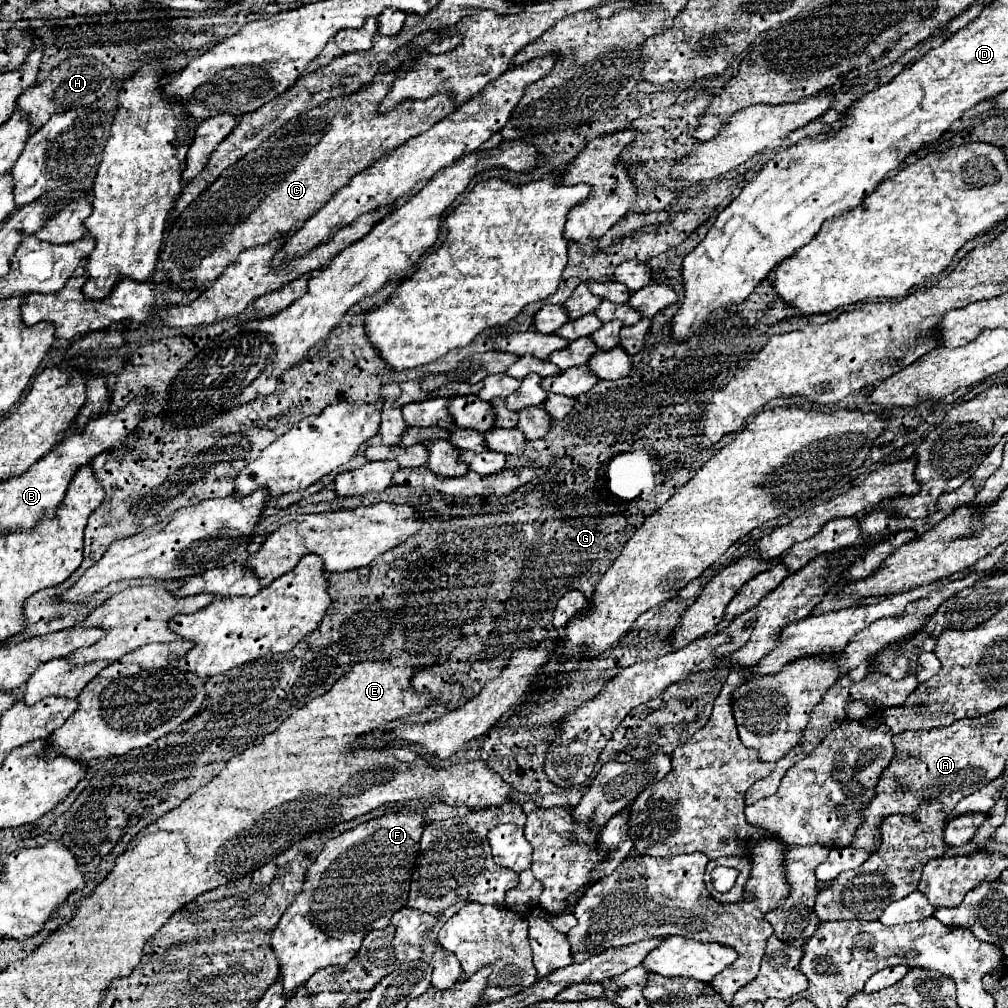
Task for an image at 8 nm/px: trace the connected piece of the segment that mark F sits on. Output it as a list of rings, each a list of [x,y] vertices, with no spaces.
[[[384,814],[380,818],[372,818],[332,840],[328,840],[314,860],[314,864],[306,870],[302,892],[296,900],[286,908],[278,926],[272,932],[272,948],[280,962],[282,984],[286,992],[296,990],[304,984],[316,970],[344,964],[356,956],[364,936],[370,930],[388,926],[394,912],[406,906],[410,878],[414,872],[414,862],[420,850],[420,836],[424,830],[422,814]]]

